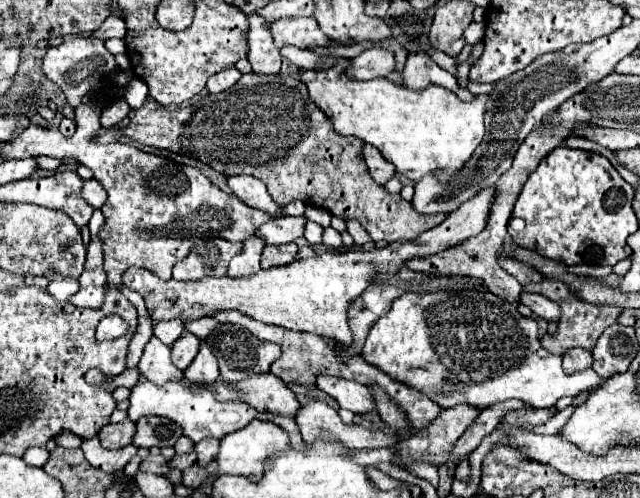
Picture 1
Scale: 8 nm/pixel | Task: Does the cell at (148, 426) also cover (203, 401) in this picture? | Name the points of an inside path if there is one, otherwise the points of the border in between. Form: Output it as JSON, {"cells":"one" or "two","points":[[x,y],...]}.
{"cells":"two","points":[[136,422],[144,416],[164,417],[178,423],[182,427],[183,436]]}

